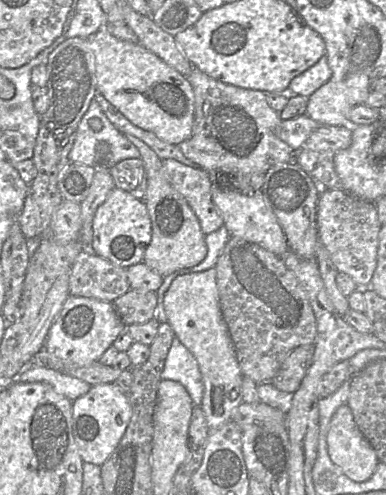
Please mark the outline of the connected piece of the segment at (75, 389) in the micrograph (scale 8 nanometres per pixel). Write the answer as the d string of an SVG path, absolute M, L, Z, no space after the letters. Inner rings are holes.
M35 367L22 372L18 381L23 383L47 383L58 393L72 402L85 395L91 388L91 385L78 378L63 374L47 367Z

